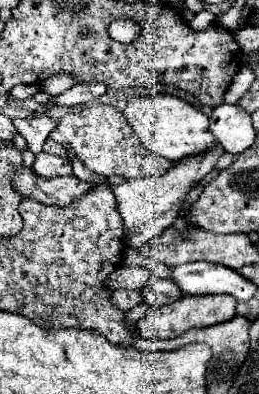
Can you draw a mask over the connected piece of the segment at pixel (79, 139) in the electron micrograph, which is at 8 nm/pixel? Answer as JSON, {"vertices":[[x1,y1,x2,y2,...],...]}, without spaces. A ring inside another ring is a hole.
{"vertices":[[94,105,84,107,76,113,68,113,66,117,60,119,58,127,48,135,48,139,68,147,84,163,86,169,100,173,104,177,112,175,122,175,126,179,158,177,172,167,172,161,150,153,140,143,130,123,126,121,124,113,112,105]]}

